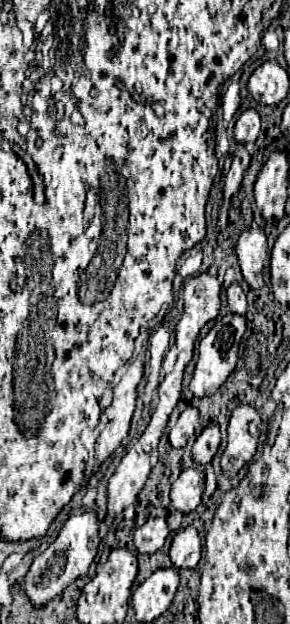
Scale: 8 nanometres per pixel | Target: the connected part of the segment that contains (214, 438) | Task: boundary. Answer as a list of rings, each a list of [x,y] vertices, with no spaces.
[[[208,425],[192,447],[192,459],[200,465],[208,465],[216,455],[218,445],[220,445],[220,429],[218,425]]]

